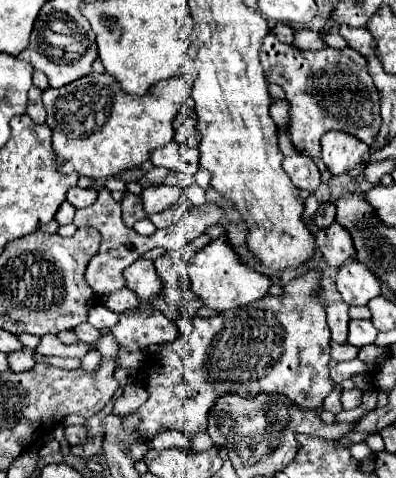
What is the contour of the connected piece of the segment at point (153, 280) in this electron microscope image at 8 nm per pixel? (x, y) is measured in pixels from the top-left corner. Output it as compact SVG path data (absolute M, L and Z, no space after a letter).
M136 259L130 267L124 269L126 287L136 293L140 305L152 303L156 293L162 293L162 279L156 275L150 259Z

